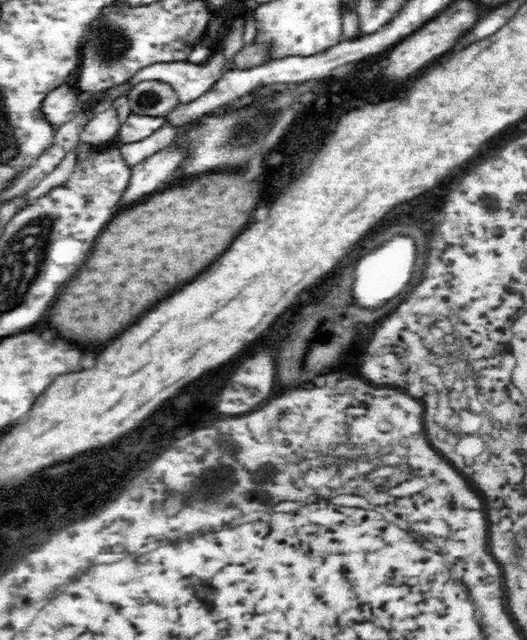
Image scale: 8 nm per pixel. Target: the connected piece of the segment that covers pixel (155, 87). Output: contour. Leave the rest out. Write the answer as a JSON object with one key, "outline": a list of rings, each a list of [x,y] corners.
{"outline":[[[158,80],[136,83],[127,97],[131,112],[144,116],[165,117],[180,104],[176,91]]]}

